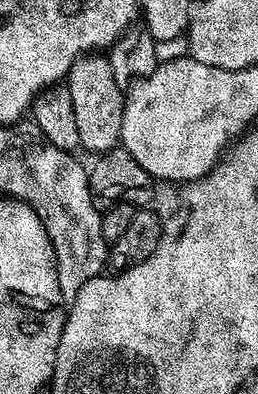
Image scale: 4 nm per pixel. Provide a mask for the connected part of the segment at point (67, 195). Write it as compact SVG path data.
M60 148L57 153L57 175L45 183L49 191L45 191L45 199L24 199L25 203L39 217L45 226L48 239L52 241L53 251L57 257L57 275L60 281L61 291L66 296L73 296L78 289L87 281L102 276L102 271L108 266L111 249L102 233L102 210L96 205L92 193L90 193L88 170L85 165L81 165L73 156L72 152Z

